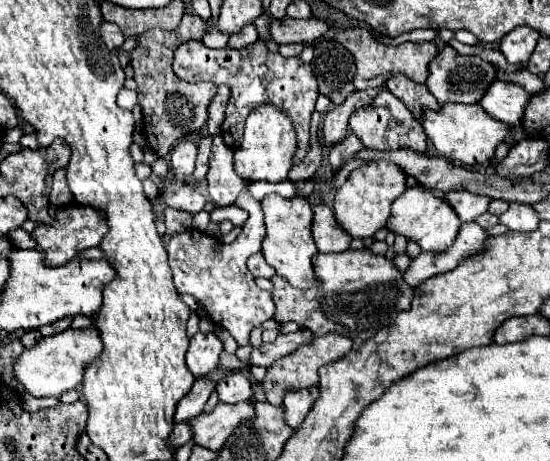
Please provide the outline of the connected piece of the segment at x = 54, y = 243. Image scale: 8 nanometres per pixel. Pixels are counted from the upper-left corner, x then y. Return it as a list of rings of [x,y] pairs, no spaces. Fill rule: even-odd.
[[[56,170],[54,172],[54,182],[50,190],[50,216],[52,216],[52,226],[40,226],[36,228],[30,236],[36,240],[38,250],[44,252],[44,264],[46,266],[62,266],[68,260],[72,260],[80,250],[98,246],[102,236],[106,234],[108,226],[102,218],[100,210],[94,210],[90,206],[78,206],[66,186],[66,170]]]

